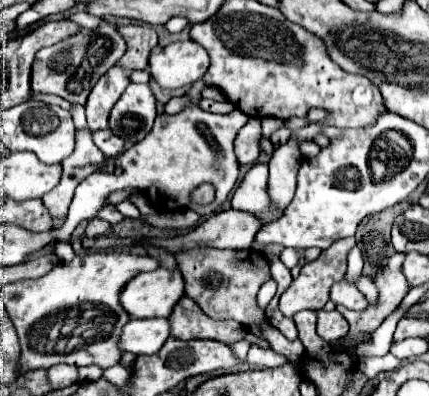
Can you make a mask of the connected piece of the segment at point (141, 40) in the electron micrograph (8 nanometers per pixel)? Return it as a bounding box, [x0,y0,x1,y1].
[117,24,157,70]

